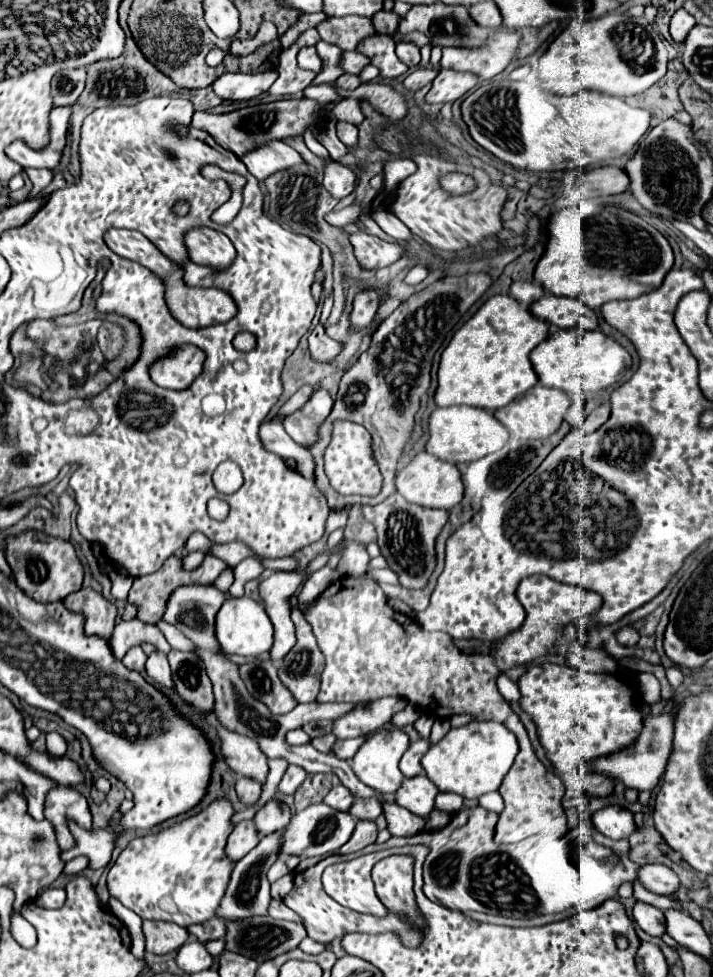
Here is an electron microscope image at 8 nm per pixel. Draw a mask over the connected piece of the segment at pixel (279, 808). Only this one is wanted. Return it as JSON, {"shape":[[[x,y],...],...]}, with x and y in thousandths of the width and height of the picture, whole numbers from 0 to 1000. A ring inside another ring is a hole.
{"shape":[[[377,819],[360,833],[358,833],[358,843],[366,856],[397,850],[405,839],[408,839],[408,829],[403,823],[391,821],[391,819]]]}

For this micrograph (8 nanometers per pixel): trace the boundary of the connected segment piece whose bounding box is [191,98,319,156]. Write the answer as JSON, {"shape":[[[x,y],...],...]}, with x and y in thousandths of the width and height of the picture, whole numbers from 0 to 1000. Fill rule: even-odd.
{"shape":[[[391,102],[380,106],[363,106],[363,108],[346,108],[321,117],[290,117],[290,115],[273,115],[271,117],[271,129],[293,135],[304,147],[318,151],[321,156],[330,156],[332,160],[341,160],[352,156],[360,149],[369,149],[377,143],[400,143],[405,139],[425,137],[442,123],[442,117],[447,113],[447,106],[442,102]]]}

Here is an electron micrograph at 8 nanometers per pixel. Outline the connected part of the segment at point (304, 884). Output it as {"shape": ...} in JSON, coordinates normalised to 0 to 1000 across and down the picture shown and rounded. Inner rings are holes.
{"shape":[[[495,874],[489,876],[459,876],[453,878],[450,882],[445,882],[442,886],[419,893],[411,897],[411,911],[397,919],[397,923],[414,931],[425,942],[428,942],[428,950],[431,950],[431,958],[445,962],[445,964],[464,964],[470,958],[478,960],[484,958],[487,954],[515,954],[515,956],[532,956],[532,942],[537,940],[529,940],[529,938],[520,938],[520,936],[506,936],[506,933],[498,933],[491,929],[484,929],[473,923],[467,923],[456,913],[453,913],[453,907],[447,905],[447,897],[453,895],[453,888],[459,888],[461,884],[473,884],[473,882],[481,882],[481,880],[492,880]]]}

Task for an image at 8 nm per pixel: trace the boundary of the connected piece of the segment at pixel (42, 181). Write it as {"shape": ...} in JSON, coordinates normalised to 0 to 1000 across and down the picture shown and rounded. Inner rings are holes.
{"shape":[[[38,174],[38,180],[46,186],[46,194],[41,202],[50,201],[74,184],[74,176],[72,174]]]}

